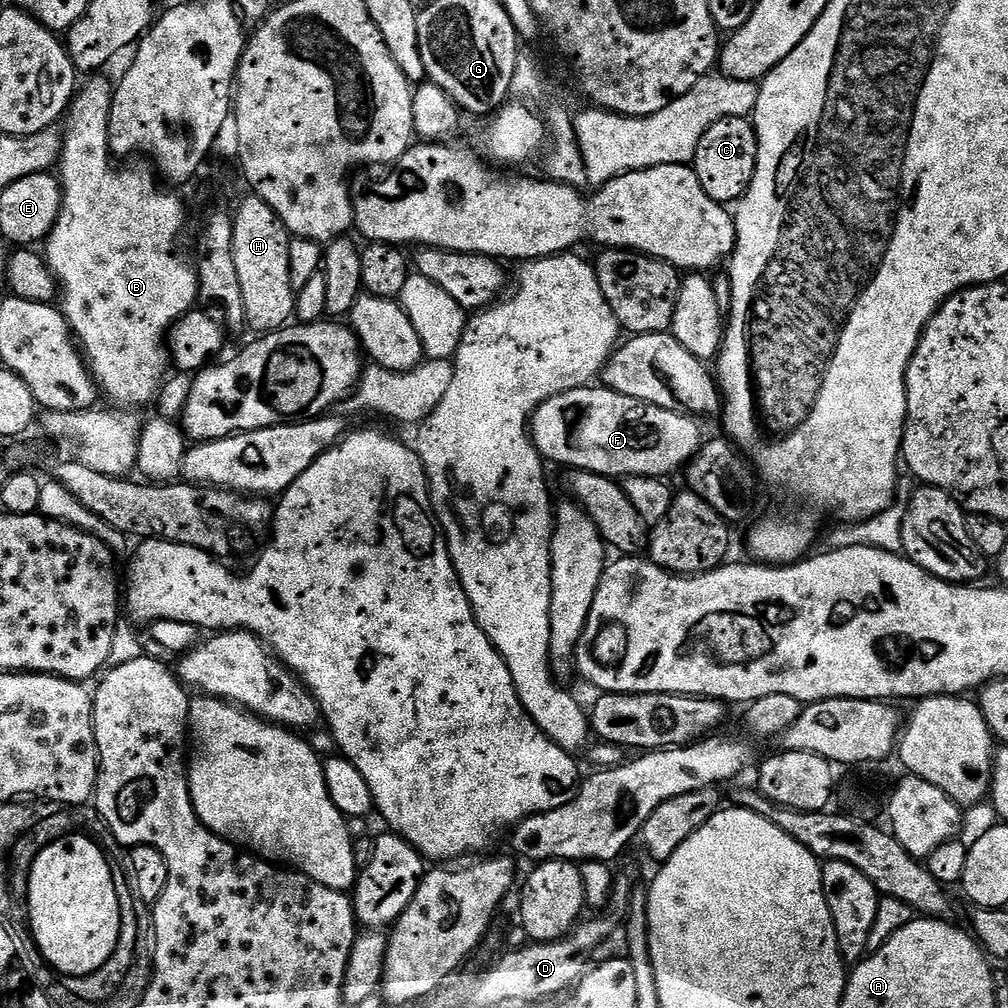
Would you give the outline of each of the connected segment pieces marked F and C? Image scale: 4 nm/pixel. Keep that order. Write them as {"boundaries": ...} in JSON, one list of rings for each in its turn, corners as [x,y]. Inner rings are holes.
{"boundaries":[[[[585,386],[571,388],[558,394],[533,414],[530,421],[530,435],[534,446],[545,461],[565,464],[565,469],[593,472],[599,476],[627,478],[630,476],[654,476],[668,478],[671,472],[685,467],[692,457],[700,451],[700,428],[693,417],[683,412],[671,412],[653,404],[642,402],[638,398],[626,398],[603,386]]],[[[749,117],[722,118],[722,122],[714,122],[706,134],[702,134],[702,142],[696,147],[694,167],[698,174],[698,182],[702,182],[702,190],[714,198],[714,202],[732,206],[748,193],[750,182],[754,178],[754,170],[758,162],[758,138],[756,125]]]]}

